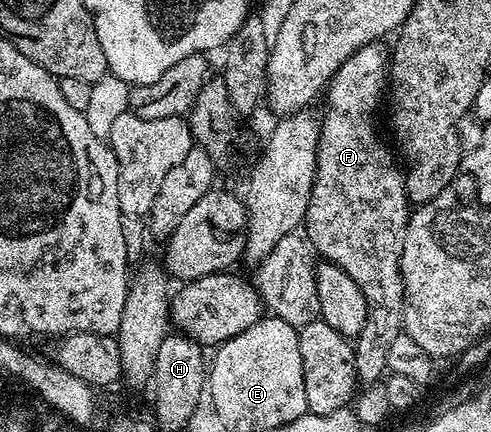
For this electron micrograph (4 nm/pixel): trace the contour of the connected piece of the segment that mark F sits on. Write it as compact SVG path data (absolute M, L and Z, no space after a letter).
M374 43L372 45L364 45L359 47L359 51L355 51L355 55L351 55L347 59L347 63L343 63L343 67L339 67L339 71L335 71L335 75L329 80L327 86L327 97L329 93L329 110L326 111L325 117L320 118L321 138L317 144L317 174L313 180L313 190L311 191L311 199L309 206L305 212L305 220L303 222L303 233L307 238L308 244L315 250L318 258L335 263L335 267L339 267L343 271L347 271L347 275L351 275L351 279L355 279L355 284L359 287L359 291L363 291L363 299L367 301L367 319L363 331L359 331L359 335L355 339L355 371L357 372L357 380L361 383L377 383L386 376L385 360L387 359L387 350L391 348L391 342L395 339L395 335L399 335L403 331L405 323L405 284L401 278L401 244L405 238L405 228L409 225L411 216L411 202L407 194L405 194L405 179L402 170L399 168L398 158L395 156L394 150L389 149L381 142L381 137L377 134L377 125L373 122L373 116L377 113L377 104L382 104L383 94L387 89L387 78L389 75L389 62L391 53L388 48L384 49L384 44Z

